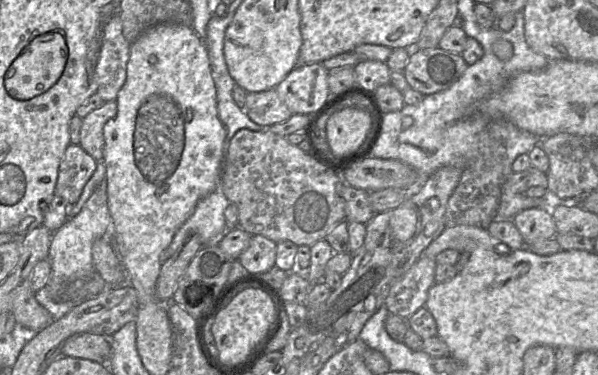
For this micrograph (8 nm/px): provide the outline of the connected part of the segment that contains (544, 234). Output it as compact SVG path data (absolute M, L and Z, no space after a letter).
M548 206L525 209L514 216L513 222L522 235L524 245L551 239L557 234L552 210Z

